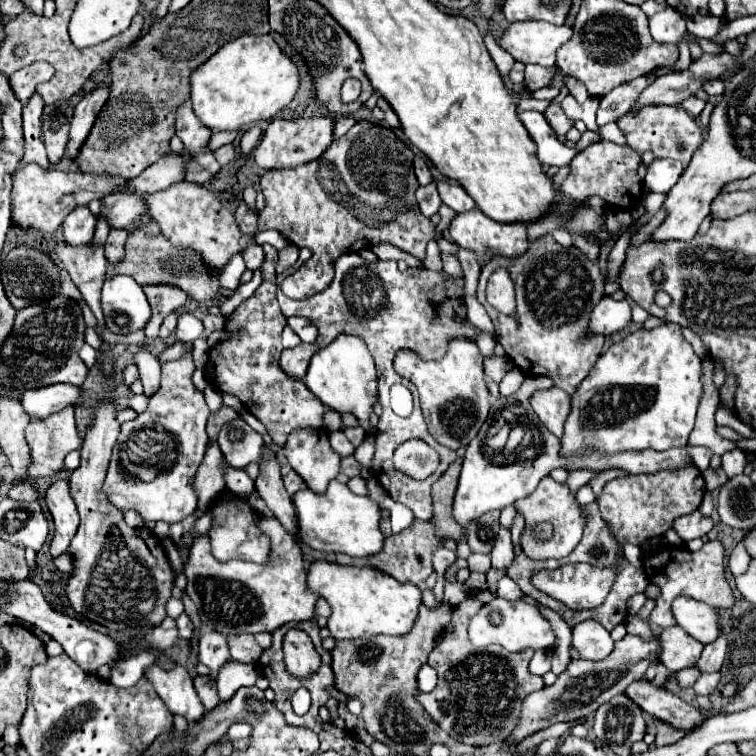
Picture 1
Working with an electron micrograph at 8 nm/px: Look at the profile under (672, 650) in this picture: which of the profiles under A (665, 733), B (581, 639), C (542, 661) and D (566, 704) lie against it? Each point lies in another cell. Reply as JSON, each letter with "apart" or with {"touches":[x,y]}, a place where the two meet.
{"A":"apart","B":"apart","C":"apart","D":{"touches":[657,648]}}

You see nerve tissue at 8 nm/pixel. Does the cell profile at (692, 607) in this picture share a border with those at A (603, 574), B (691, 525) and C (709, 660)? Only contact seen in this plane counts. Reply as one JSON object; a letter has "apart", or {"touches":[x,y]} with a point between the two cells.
{"A":"apart","B":"apart","C":{"touches":[713,640]}}

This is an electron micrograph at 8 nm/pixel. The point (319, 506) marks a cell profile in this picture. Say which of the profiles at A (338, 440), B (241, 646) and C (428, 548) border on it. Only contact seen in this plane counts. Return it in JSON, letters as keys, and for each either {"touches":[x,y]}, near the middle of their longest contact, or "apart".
{"A":"apart","B":"apart","C":{"touches":[370,555]}}

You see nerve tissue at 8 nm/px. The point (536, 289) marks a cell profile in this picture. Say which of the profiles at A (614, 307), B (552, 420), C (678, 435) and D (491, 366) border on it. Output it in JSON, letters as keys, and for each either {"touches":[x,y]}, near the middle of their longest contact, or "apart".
{"A":{"touches":[590,318]},"B":{"touches":[562,389]},"C":{"touches":[589,371]},"D":{"touches":[510,360]}}

